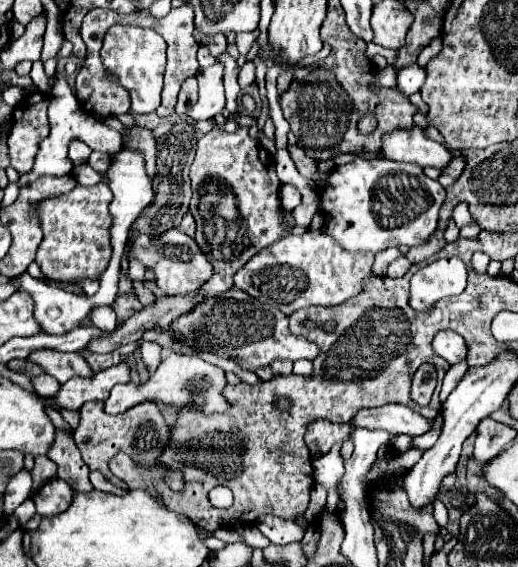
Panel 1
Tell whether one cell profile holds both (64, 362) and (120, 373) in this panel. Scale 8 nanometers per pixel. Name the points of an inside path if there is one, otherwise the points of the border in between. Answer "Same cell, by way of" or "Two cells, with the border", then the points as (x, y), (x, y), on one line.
Two cells, with the border (62, 384), (66, 383), (66, 381), (69, 381), (70, 379), (72, 379), (72, 377), (75, 376), (88, 378), (91, 377), (93, 374)

